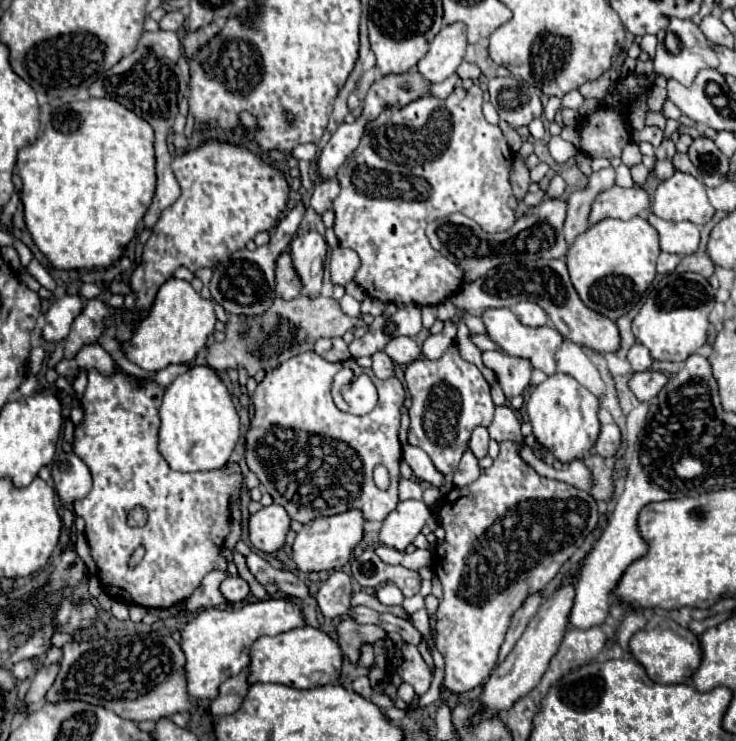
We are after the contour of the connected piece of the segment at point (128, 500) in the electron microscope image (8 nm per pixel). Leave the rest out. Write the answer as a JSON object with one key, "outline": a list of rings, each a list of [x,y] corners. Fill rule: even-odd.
{"outline":[[[90,371],[88,373],[88,387],[84,391],[84,397],[82,397],[82,407],[84,407],[84,423],[80,427],[76,427],[74,431],[74,453],[88,465],[90,473],[92,473],[92,489],[90,493],[84,497],[84,499],[78,499],[74,501],[74,513],[80,515],[84,521],[86,521],[86,539],[88,539],[88,545],[92,549],[92,557],[98,565],[98,571],[100,571],[100,581],[102,581],[102,589],[116,601],[122,601],[122,603],[136,603],[136,605],[142,605],[142,607],[154,607],[154,609],[168,609],[168,607],[174,607],[176,603],[188,599],[194,589],[200,585],[200,581],[204,579],[204,575],[212,569],[226,569],[226,561],[218,555],[220,549],[222,549],[222,543],[228,535],[228,525],[230,525],[230,501],[234,497],[238,497],[240,493],[240,483],[242,483],[242,473],[240,473],[240,467],[236,463],[228,463],[224,469],[218,469],[218,471],[206,471],[206,473],[180,473],[180,471],[172,471],[166,463],[166,459],[158,453],[158,427],[160,427],[160,417],[158,417],[158,409],[160,409],[160,403],[162,403],[162,395],[164,395],[164,389],[160,389],[156,383],[148,383],[144,387],[136,387],[128,377],[124,377],[122,371],[118,371],[116,375],[112,377],[104,377],[100,375],[98,371]],[[136,505],[142,505],[146,511],[148,511],[148,521],[144,527],[140,529],[132,529],[126,525],[126,515],[130,509],[134,509]],[[136,547],[144,547],[146,555],[144,559],[134,567],[134,569],[128,569],[126,567],[126,561],[128,557],[132,555],[132,551]]]}

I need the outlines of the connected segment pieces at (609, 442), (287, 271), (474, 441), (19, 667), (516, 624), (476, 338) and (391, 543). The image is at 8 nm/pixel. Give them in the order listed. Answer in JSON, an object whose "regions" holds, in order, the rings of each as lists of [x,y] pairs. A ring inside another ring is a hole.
{"regions":[[[[616,423],[602,425],[600,435],[594,443],[594,451],[602,457],[614,457],[618,447],[620,447],[620,429],[618,429],[618,425]]],[[[282,253],[276,259],[276,295],[282,299],[294,299],[302,291],[302,285],[298,283],[298,275],[294,275],[292,259],[288,253]]],[[[476,427],[476,429],[472,431],[472,437],[470,437],[470,451],[472,451],[478,459],[482,459],[482,457],[488,453],[488,441],[490,441],[490,437],[488,437],[486,427]]],[[[26,659],[26,661],[16,663],[16,665],[12,667],[12,671],[14,671],[14,677],[16,677],[18,681],[22,681],[22,679],[26,679],[26,677],[32,677],[36,669],[34,669],[32,661],[30,661],[30,659]]],[[[538,593],[538,595],[530,595],[530,599],[526,599],[526,603],[524,603],[516,613],[514,613],[512,623],[510,623],[510,629],[508,629],[506,639],[504,639],[504,645],[502,645],[502,649],[500,649],[498,661],[504,661],[504,659],[506,659],[506,655],[512,651],[512,647],[516,645],[516,641],[518,641],[518,639],[520,639],[520,635],[524,633],[524,629],[526,629],[526,625],[528,625],[528,621],[536,615],[536,611],[538,611],[540,603],[542,603],[540,593]]],[[[472,333],[470,335],[470,339],[472,339],[472,343],[480,349],[480,351],[490,351],[490,349],[500,349],[494,341],[490,341],[490,339],[486,339],[486,335],[476,335],[476,333]]],[[[400,501],[398,507],[382,521],[380,541],[388,547],[404,551],[422,531],[430,517],[424,501]]]]}

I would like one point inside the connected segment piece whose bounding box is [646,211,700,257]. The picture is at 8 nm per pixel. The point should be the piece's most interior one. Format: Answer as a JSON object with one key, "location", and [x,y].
{"location":[682,238]}

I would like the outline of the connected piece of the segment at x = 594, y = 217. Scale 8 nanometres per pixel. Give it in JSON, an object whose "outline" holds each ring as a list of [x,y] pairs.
{"outline":[[[636,185],[632,189],[624,189],[624,187],[610,187],[608,191],[602,191],[594,203],[592,203],[592,211],[588,217],[590,225],[596,225],[598,221],[606,219],[606,217],[616,217],[616,219],[632,219],[638,213],[642,213],[644,209],[650,207],[648,201],[648,193]]]}

